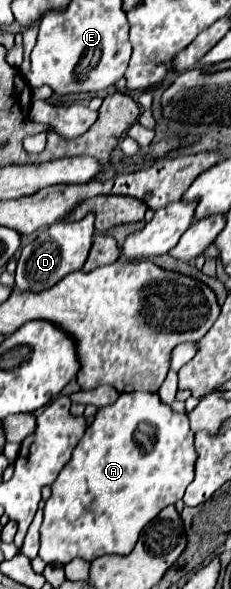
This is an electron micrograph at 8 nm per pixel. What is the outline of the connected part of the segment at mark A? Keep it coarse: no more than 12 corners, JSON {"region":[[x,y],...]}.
{"region":[[97,411],[43,509],[45,563],[127,555],[193,481],[185,413]]}

